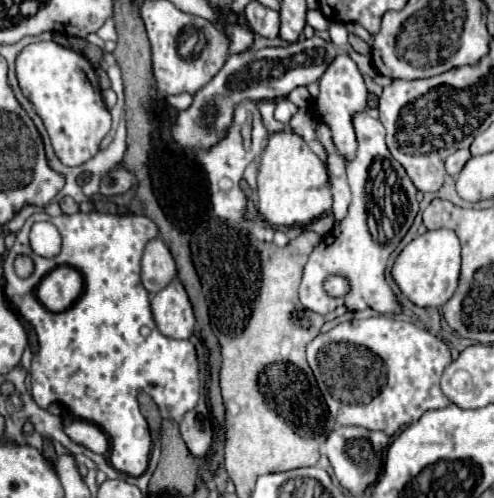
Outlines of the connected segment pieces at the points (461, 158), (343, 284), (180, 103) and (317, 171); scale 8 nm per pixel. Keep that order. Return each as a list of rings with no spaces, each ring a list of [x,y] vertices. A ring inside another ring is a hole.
[[[459,149],[459,151],[455,151],[453,155],[447,157],[447,161],[445,161],[445,171],[447,171],[449,175],[459,175],[459,171],[465,167],[465,163],[469,161],[469,157],[471,157],[469,149]]]
[[[329,275],[325,279],[323,287],[325,287],[327,295],[331,295],[331,297],[345,297],[345,293],[349,293],[349,289],[351,289],[349,279],[343,275]]]
[[[183,93],[183,95],[167,95],[165,97],[165,101],[167,101],[167,105],[171,105],[171,107],[175,107],[175,109],[187,109],[189,105],[191,105],[191,95],[189,93]]]
[[[281,129],[269,137],[269,143],[261,155],[259,175],[259,213],[273,225],[307,225],[323,213],[331,211],[333,195],[331,181],[325,161],[319,159],[309,147],[309,143],[297,135],[293,129]]]

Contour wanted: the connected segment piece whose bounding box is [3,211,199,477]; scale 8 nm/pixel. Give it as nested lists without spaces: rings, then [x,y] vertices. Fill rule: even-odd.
[[[91,211],[61,217],[35,213],[25,221],[3,261],[5,295],[15,311],[33,325],[39,339],[39,353],[31,363],[31,395],[35,403],[43,409],[59,403],[73,417],[99,425],[109,437],[109,463],[133,477],[145,473],[151,451],[149,427],[137,403],[139,391],[145,391],[157,403],[161,417],[171,419],[181,419],[199,399],[195,347],[189,341],[159,335],[151,315],[149,293],[139,279],[145,245],[157,237],[157,225],[149,217],[135,213],[111,215]],[[35,221],[49,221],[59,229],[63,247],[57,257],[43,259],[31,255],[27,237]],[[19,255],[29,255],[35,263],[35,271],[27,279],[19,277],[13,269],[13,261]],[[59,265],[75,267],[85,279],[85,289],[73,307],[53,313],[37,301],[33,291]]]

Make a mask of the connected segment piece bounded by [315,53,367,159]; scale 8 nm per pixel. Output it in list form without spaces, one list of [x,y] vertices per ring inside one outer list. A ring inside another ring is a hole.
[[[343,53],[343,55],[337,55],[329,65],[329,69],[323,73],[323,77],[319,79],[319,87],[321,87],[321,93],[319,93],[319,99],[315,101],[315,113],[321,117],[321,121],[325,121],[331,127],[333,141],[339,153],[345,159],[351,159],[351,155],[355,155],[355,131],[351,127],[351,115],[355,111],[363,111],[367,105],[365,79],[357,63]]]

